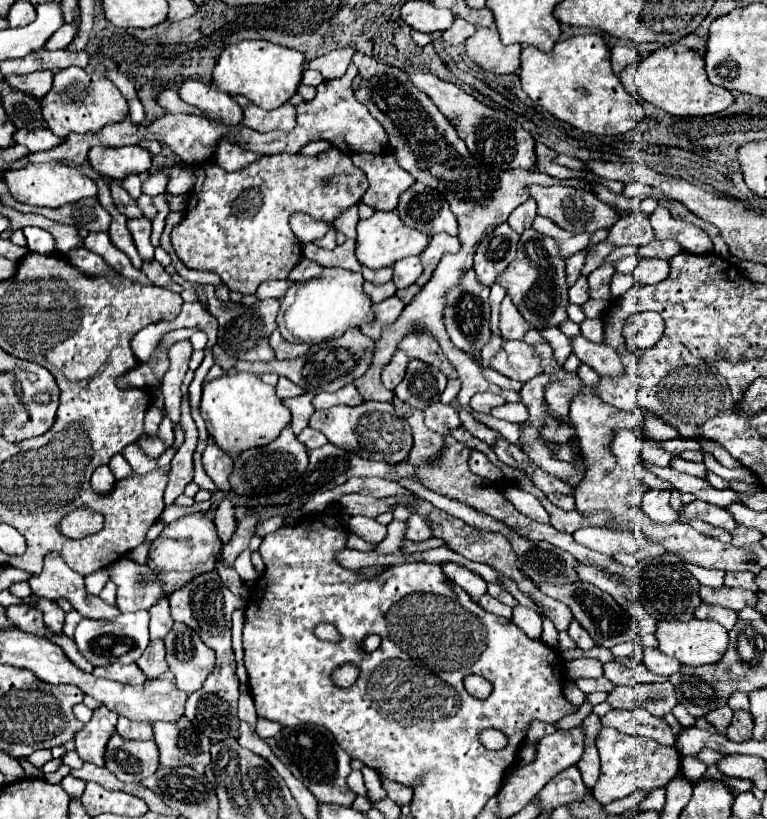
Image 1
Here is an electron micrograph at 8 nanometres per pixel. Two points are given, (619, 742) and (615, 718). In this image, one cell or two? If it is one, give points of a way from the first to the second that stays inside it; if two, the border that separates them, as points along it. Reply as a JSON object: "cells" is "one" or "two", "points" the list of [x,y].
{"cells":"two","points":[[603,727],[615,728],[617,731],[632,735],[633,737],[647,737],[662,745],[675,746]]}

